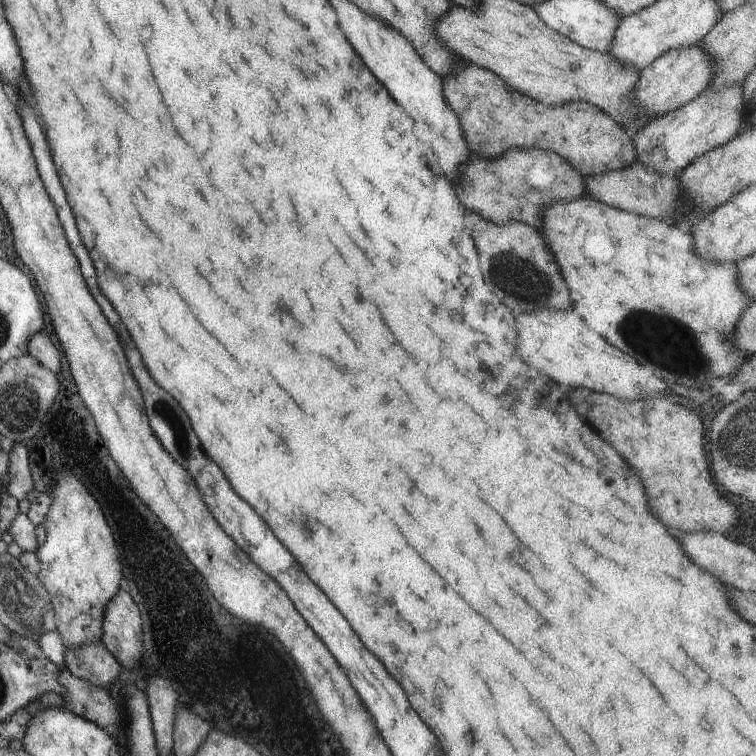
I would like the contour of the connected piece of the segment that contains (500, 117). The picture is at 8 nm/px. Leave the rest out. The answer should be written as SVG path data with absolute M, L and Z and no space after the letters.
M471 64L459 65L449 76L443 78L443 95L450 108L459 116L461 131L467 140L469 150L479 152L479 156L494 160L507 148L541 149L561 156L584 178L591 175L621 169L631 164L636 156L628 129L617 124L608 114L585 102L565 102L565 104L545 105L539 101L521 96L509 90L493 72Z

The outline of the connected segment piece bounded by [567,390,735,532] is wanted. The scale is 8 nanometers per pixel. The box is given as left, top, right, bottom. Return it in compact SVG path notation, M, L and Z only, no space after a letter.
M573 390L567 394L569 400L595 400L575 402L577 414L587 418L593 429L599 428L599 436L627 460L627 464L639 476L649 509L661 524L681 532L709 530L725 532L735 518L731 502L719 496L711 482L709 464L703 452L703 430L697 414L685 406L669 406L663 398L651 400L623 400L609 402L613 396Z

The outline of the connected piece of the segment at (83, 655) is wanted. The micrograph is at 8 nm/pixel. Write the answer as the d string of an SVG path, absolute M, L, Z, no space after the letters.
M99 640L93 644L64 649L64 664L71 675L103 688L115 681L121 670L120 664Z

